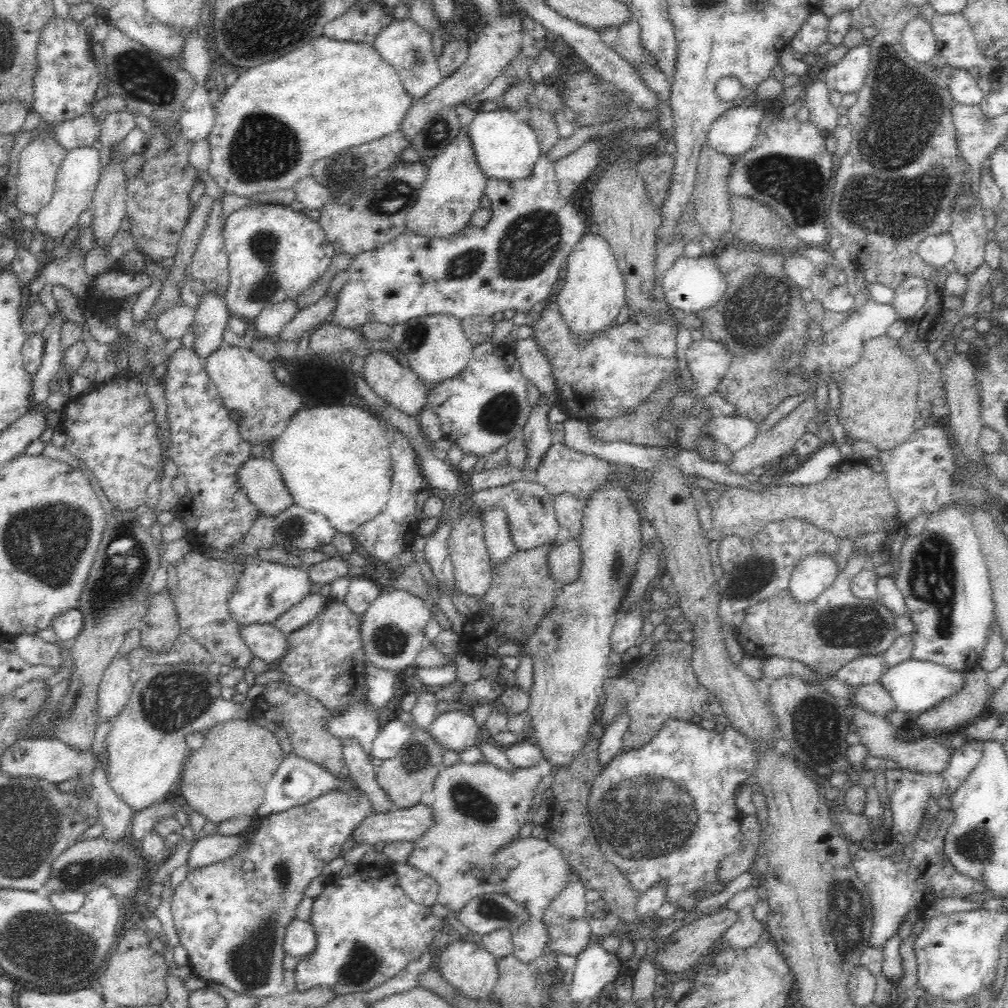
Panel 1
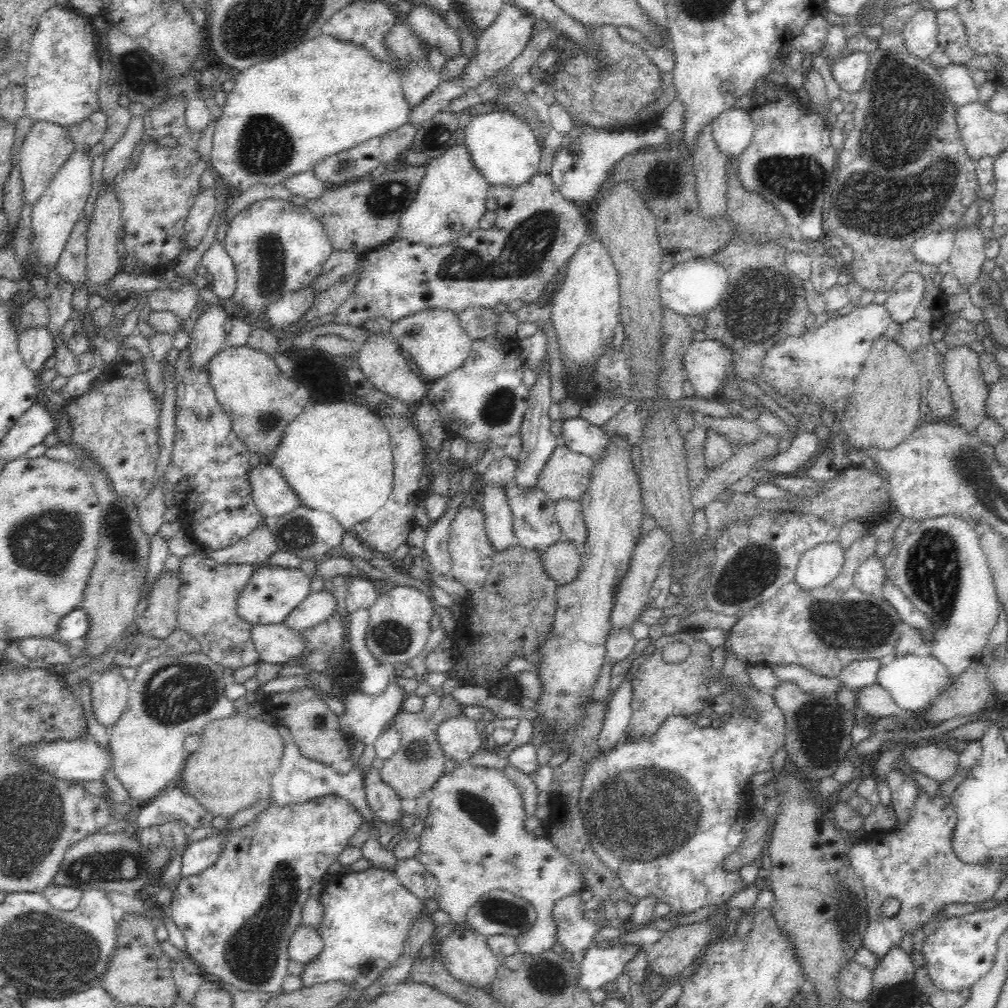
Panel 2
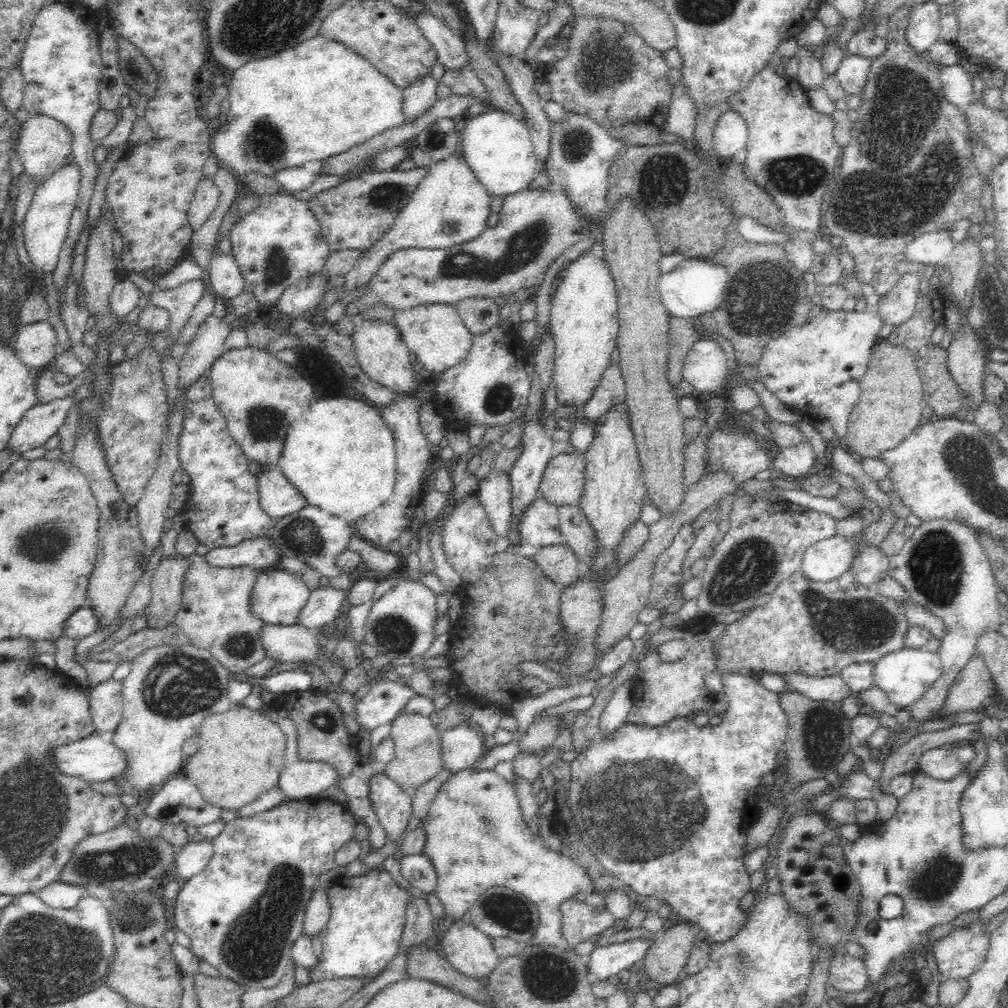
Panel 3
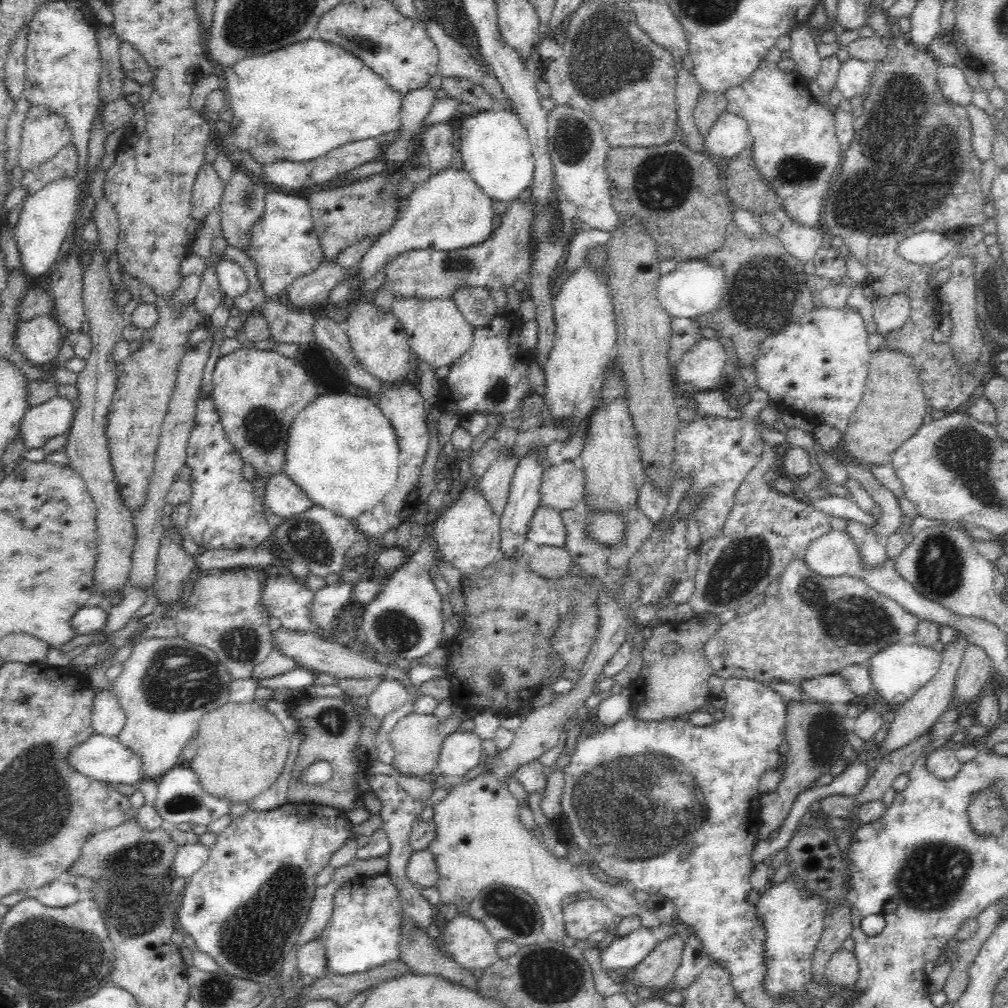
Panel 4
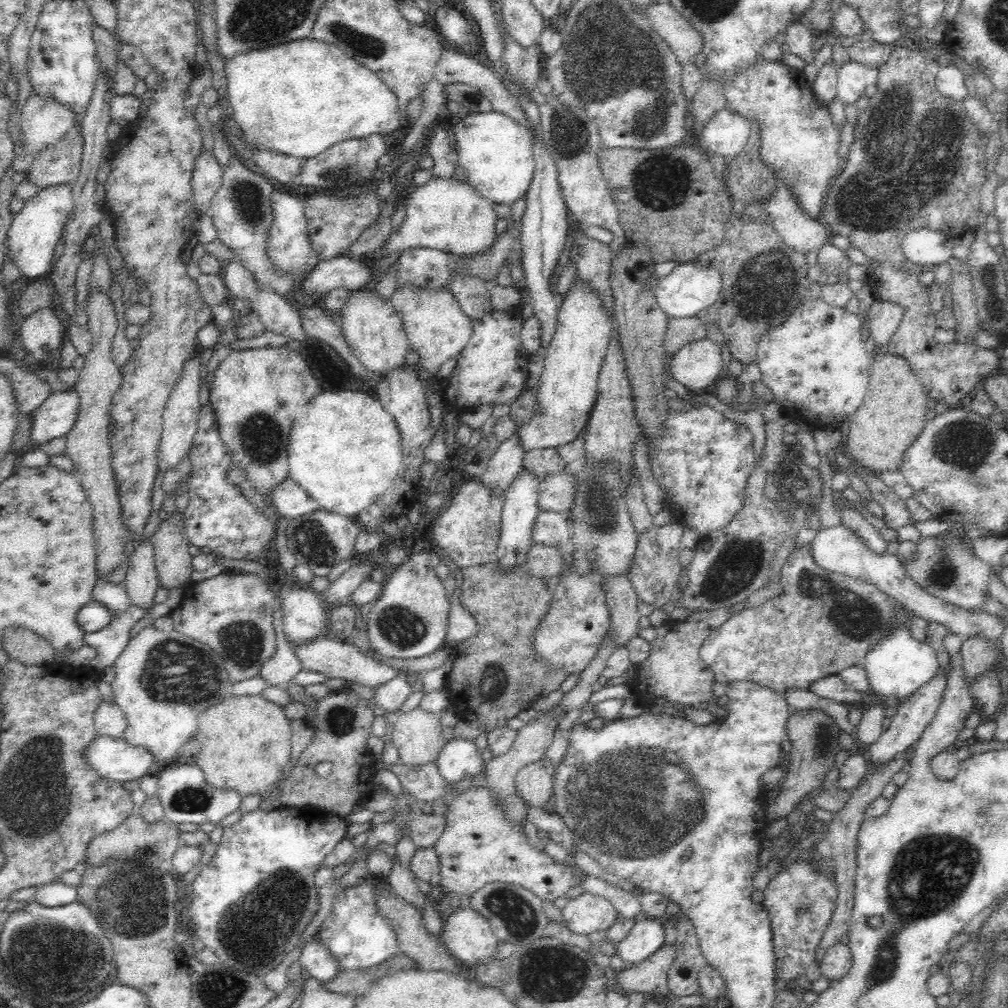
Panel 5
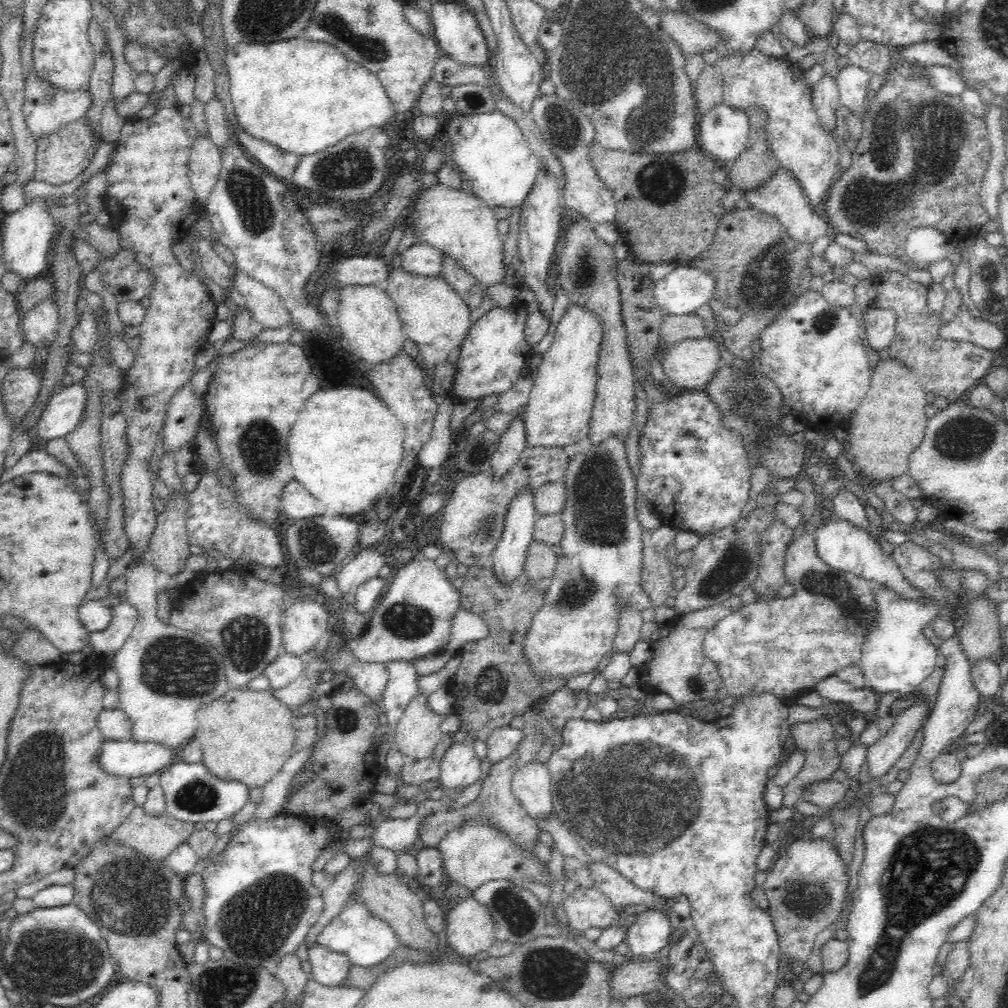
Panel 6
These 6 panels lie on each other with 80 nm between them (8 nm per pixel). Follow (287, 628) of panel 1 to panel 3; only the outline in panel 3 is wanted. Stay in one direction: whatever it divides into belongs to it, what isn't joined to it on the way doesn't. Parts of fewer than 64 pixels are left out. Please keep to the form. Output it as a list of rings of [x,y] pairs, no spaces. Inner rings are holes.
[[[318,587],[310,590],[308,600],[296,614],[296,622],[307,629],[316,630],[334,622],[340,608],[346,603],[347,590]]]

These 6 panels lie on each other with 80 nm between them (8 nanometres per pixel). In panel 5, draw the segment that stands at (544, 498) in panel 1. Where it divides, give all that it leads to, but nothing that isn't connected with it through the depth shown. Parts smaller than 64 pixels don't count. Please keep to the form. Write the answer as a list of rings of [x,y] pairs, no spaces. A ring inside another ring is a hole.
[[[540,510],[530,538],[534,544],[561,547],[569,542],[571,530],[566,514]]]

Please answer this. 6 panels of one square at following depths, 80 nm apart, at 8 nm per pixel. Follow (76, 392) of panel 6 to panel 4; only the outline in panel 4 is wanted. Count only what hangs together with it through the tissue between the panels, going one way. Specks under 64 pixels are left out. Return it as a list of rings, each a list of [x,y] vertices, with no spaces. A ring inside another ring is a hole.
[[[56,396],[53,400],[48,400],[45,404],[30,407],[23,417],[18,438],[24,442],[27,450],[41,448],[54,436],[66,434],[69,426],[75,417],[74,406],[68,398]]]

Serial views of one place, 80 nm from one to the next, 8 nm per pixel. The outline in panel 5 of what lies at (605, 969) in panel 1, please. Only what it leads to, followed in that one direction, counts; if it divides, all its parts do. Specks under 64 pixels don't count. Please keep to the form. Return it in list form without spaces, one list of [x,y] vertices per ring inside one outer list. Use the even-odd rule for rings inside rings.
[[[647,916],[638,921],[624,940],[614,944],[615,952],[612,956],[615,955],[623,963],[633,965],[654,954],[654,951],[660,948],[660,944],[664,944],[662,921]]]

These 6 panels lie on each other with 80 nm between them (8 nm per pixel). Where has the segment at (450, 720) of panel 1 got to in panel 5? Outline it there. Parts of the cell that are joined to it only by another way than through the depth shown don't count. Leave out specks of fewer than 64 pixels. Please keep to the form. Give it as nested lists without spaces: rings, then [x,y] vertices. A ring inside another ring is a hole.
[[[462,737],[448,740],[437,756],[436,766],[446,782],[454,784],[468,776],[482,776],[484,763],[474,740]]]

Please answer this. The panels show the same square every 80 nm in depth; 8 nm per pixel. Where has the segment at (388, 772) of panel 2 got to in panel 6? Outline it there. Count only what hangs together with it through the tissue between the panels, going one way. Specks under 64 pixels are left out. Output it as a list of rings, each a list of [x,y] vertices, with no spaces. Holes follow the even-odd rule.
[[[419,692],[393,726],[393,746],[408,761],[430,758],[442,736],[440,724],[444,716],[432,711],[426,698]]]

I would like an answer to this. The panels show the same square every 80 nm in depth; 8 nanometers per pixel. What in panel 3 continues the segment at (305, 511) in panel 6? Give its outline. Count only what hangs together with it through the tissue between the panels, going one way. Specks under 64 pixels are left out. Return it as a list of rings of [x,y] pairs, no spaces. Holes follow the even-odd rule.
[[[278,464],[262,467],[256,474],[256,487],[260,509],[273,520],[282,519],[307,506],[302,494],[290,484]]]

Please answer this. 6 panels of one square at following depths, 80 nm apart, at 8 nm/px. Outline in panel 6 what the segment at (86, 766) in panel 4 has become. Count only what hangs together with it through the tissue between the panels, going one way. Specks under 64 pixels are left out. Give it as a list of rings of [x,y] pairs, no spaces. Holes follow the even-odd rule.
[[[130,738],[105,739],[96,754],[102,771],[126,779],[160,773],[178,759],[180,747],[168,749],[154,742],[137,743]]]

